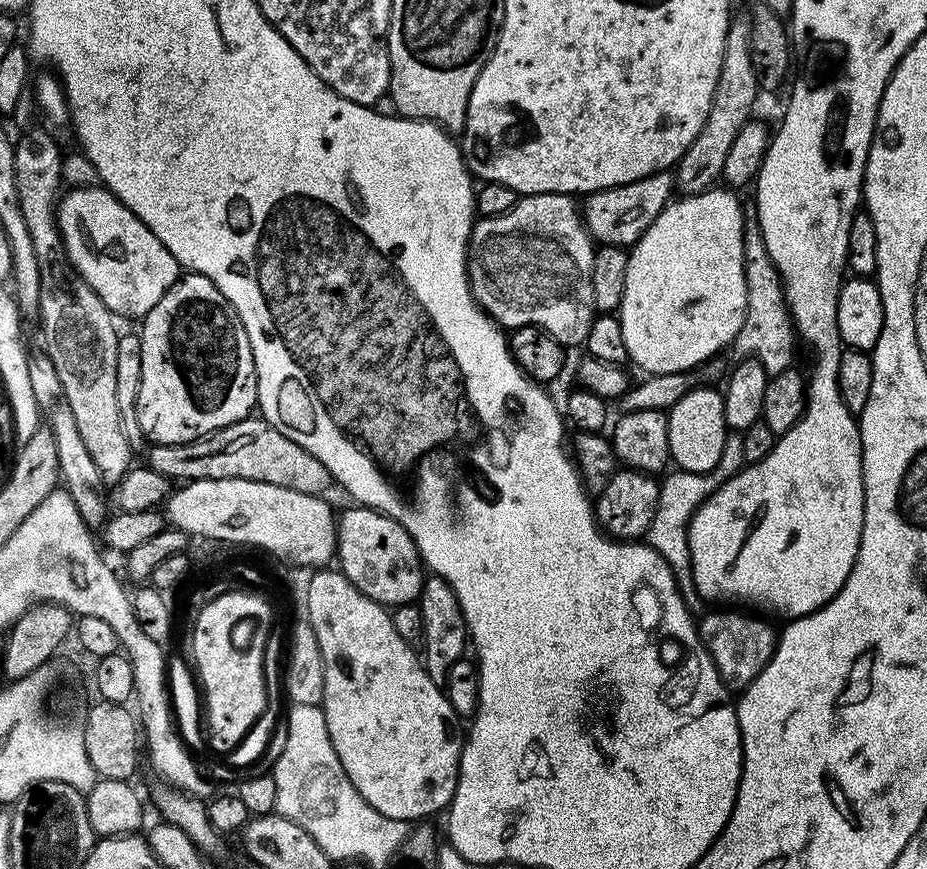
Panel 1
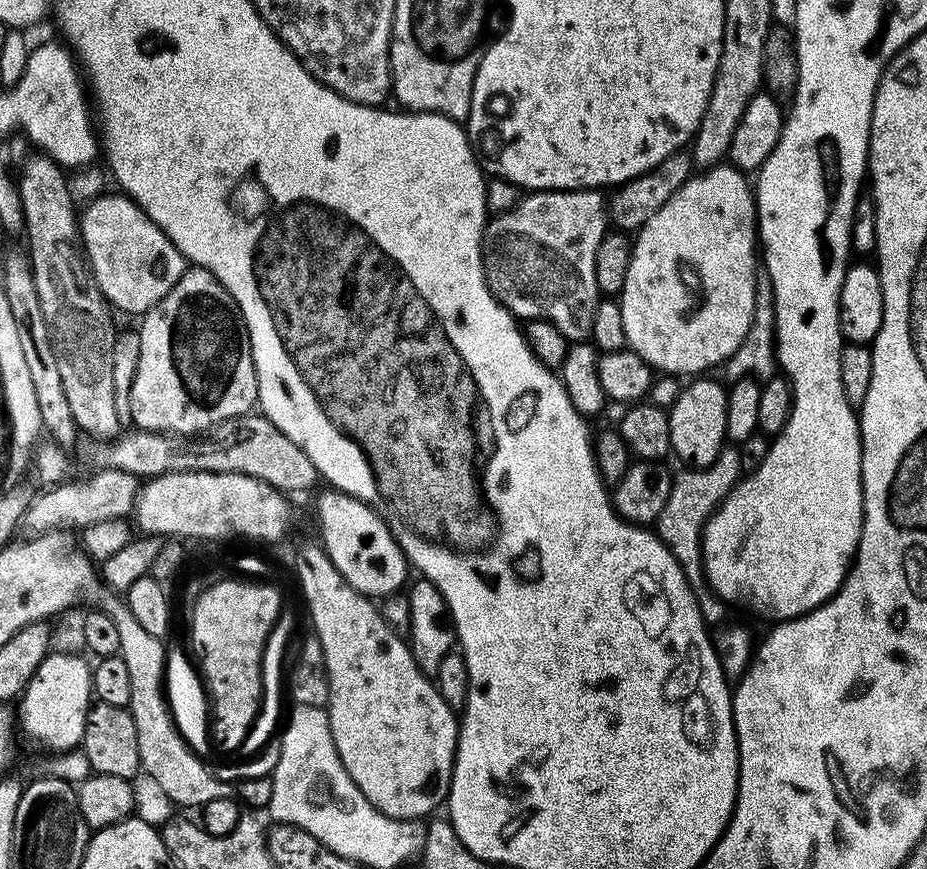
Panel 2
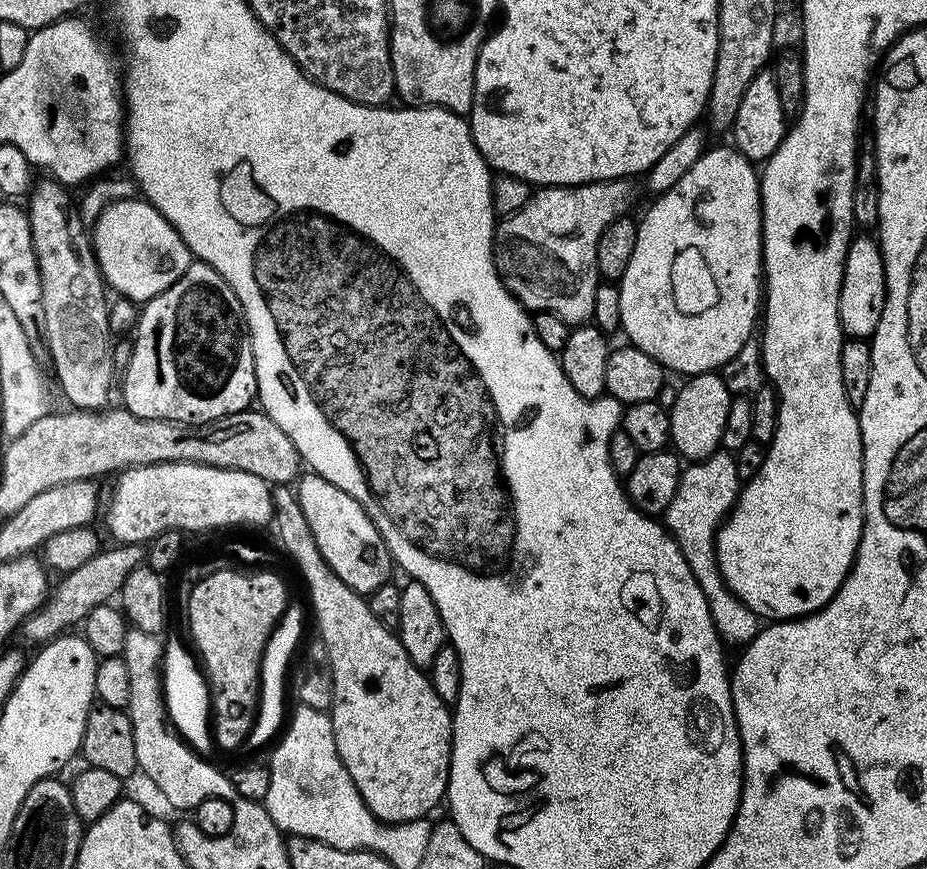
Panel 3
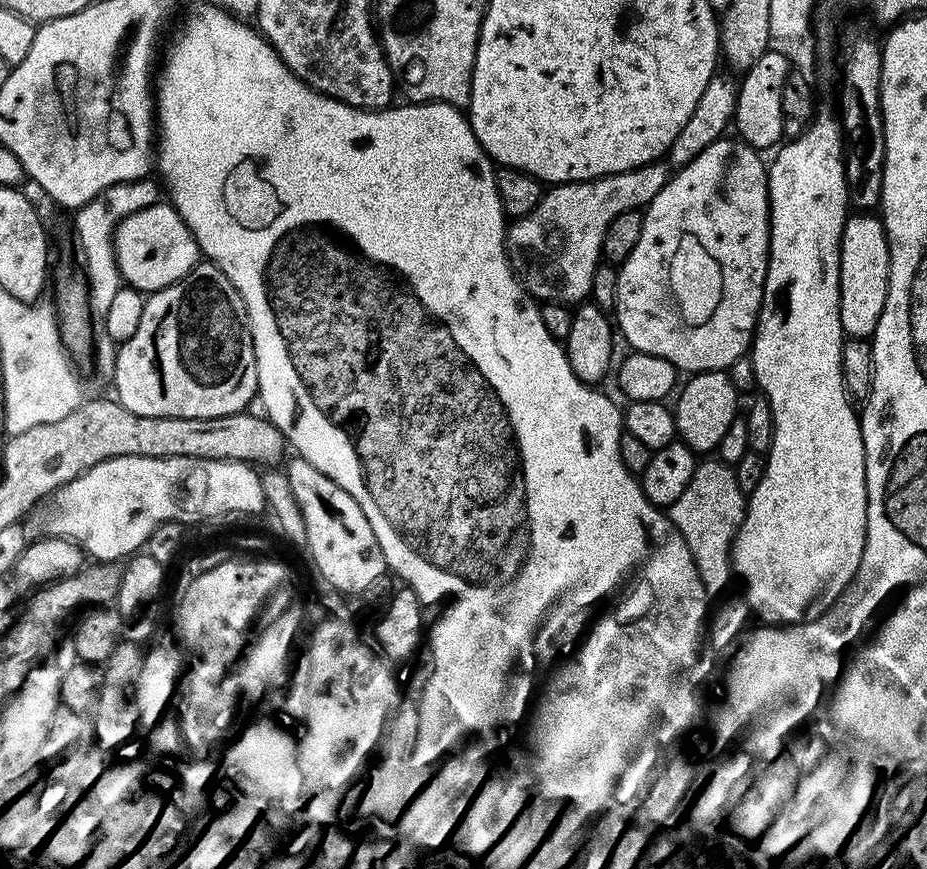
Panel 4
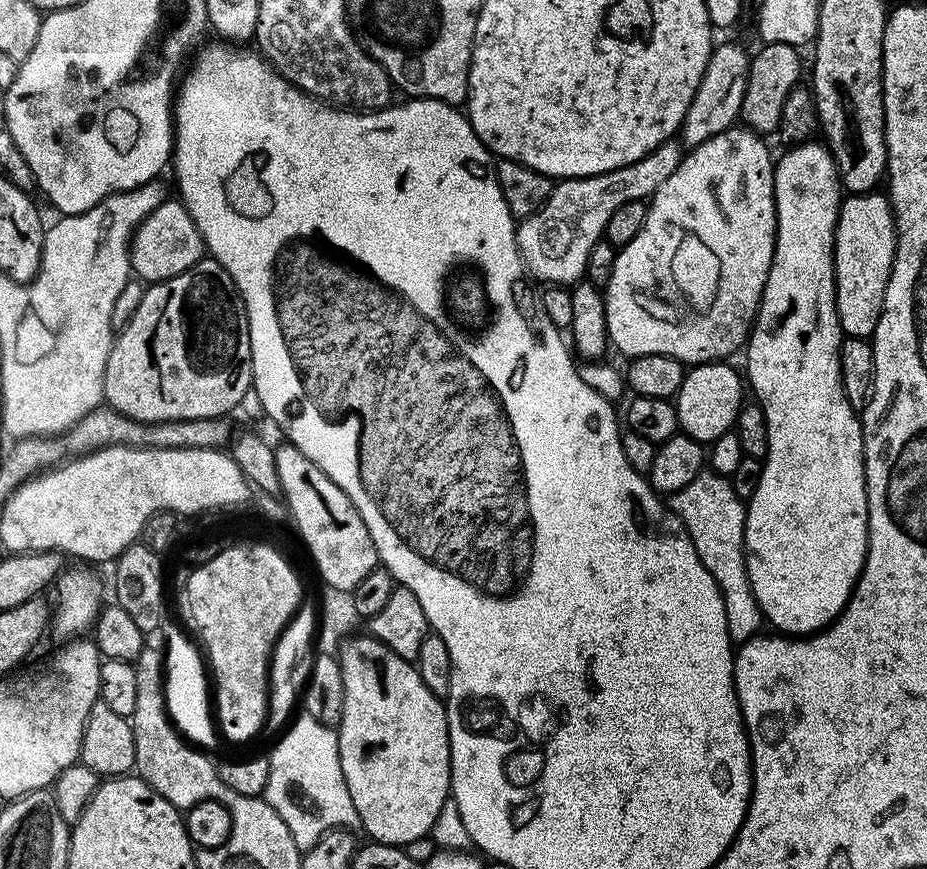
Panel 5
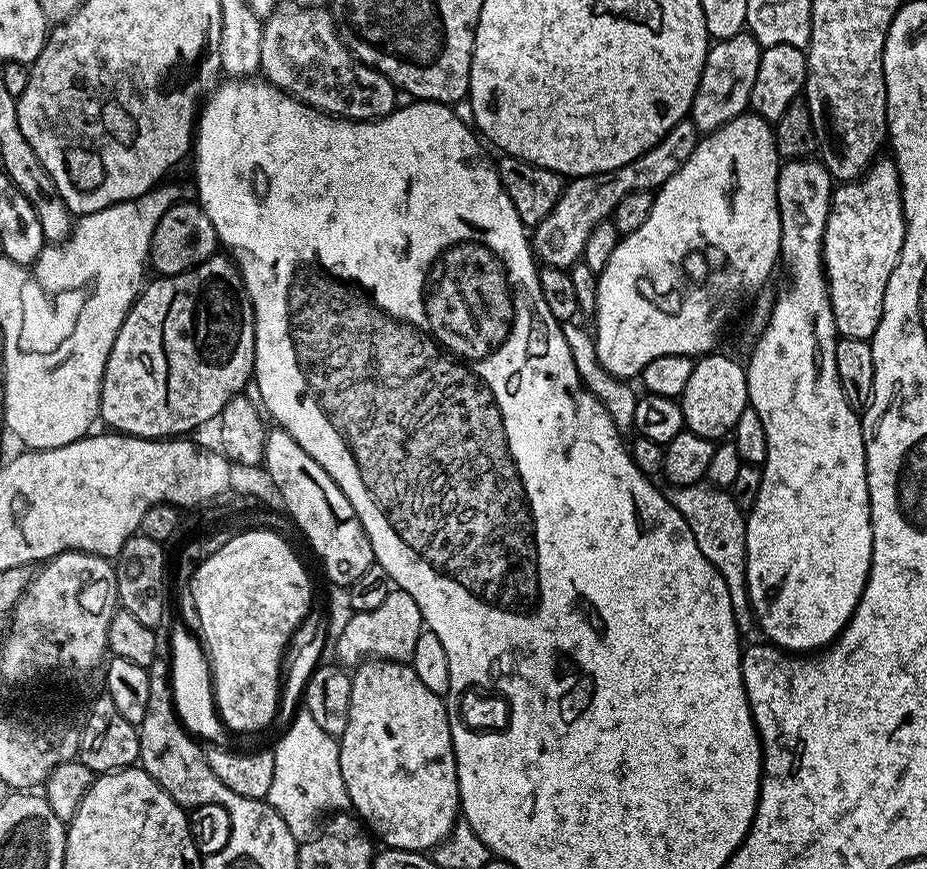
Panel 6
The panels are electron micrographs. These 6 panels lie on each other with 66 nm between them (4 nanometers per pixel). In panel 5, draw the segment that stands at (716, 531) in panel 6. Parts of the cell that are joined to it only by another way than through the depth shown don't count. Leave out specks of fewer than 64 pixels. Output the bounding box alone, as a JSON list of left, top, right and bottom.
[670,470,766,645]

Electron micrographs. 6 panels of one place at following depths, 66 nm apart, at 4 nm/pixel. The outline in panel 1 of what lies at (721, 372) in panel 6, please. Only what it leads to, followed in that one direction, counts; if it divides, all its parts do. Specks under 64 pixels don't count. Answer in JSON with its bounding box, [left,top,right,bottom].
[666,386,730,474]

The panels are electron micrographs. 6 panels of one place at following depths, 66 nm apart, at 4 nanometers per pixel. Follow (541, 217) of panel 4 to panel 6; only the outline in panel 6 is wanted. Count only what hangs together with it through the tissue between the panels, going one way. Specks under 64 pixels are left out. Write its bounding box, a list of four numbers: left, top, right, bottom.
[530,118,702,269]

